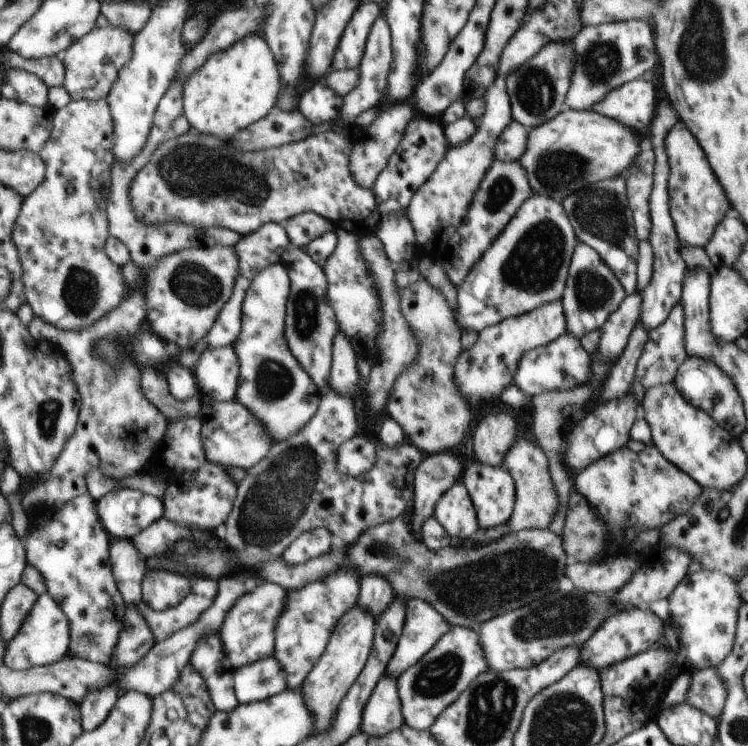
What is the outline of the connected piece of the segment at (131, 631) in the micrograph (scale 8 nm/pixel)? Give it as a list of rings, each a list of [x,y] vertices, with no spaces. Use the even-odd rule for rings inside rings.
[[[125,608],[124,628],[118,636],[114,654],[110,658],[109,666],[114,670],[122,670],[126,666],[134,666],[138,660],[142,660],[148,651],[155,645],[154,634],[142,614],[134,608]]]

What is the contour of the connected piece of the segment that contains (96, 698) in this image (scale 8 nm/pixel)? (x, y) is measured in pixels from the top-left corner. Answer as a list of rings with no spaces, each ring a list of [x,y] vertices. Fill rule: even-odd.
[[[112,682],[112,684],[102,686],[96,692],[90,692],[82,702],[79,702],[83,730],[98,729],[107,720],[114,704],[118,702],[119,695],[120,688],[118,688],[118,684]]]

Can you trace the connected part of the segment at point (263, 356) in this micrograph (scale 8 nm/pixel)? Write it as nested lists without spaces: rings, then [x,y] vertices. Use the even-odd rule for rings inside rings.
[[[276,263],[264,268],[256,274],[252,280],[250,288],[246,291],[242,310],[242,326],[240,336],[233,344],[238,356],[239,364],[239,388],[236,392],[236,402],[240,402],[250,410],[264,426],[272,442],[282,442],[288,440],[290,436],[298,434],[316,414],[321,401],[323,390],[319,389],[310,378],[307,370],[294,358],[288,348],[286,337],[284,336],[285,312],[290,296],[290,280],[286,267],[281,263]]]

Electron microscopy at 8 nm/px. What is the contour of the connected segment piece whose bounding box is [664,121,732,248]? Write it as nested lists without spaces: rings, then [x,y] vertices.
[[[678,122],[668,136],[664,138],[670,174],[668,194],[670,196],[670,214],[674,220],[676,232],[683,246],[702,247],[708,244],[713,231],[722,222],[730,210],[730,202],[726,198],[724,188],[720,186],[716,174],[712,172],[706,154],[702,152],[700,143],[682,122]]]

